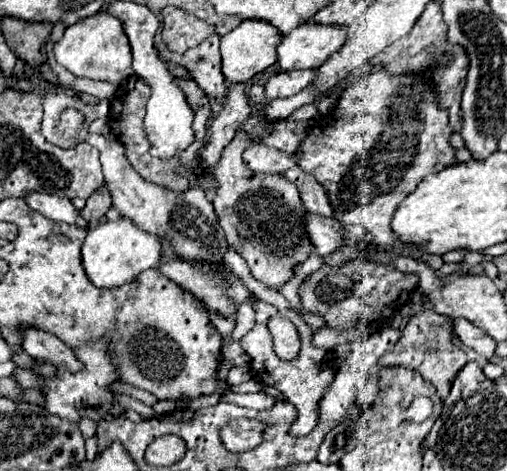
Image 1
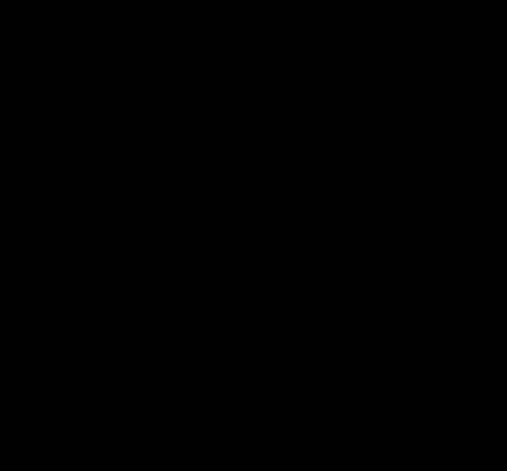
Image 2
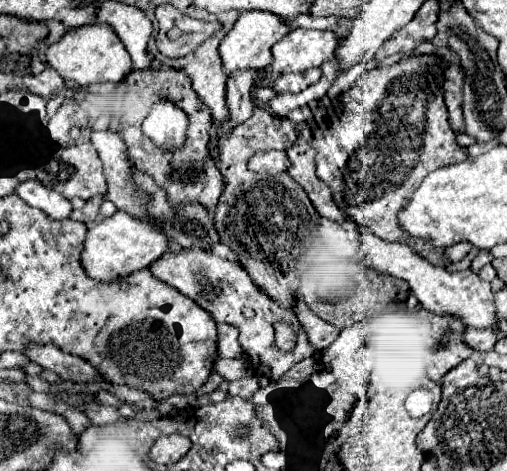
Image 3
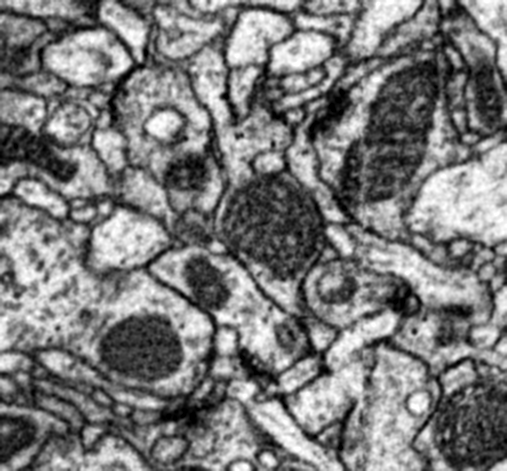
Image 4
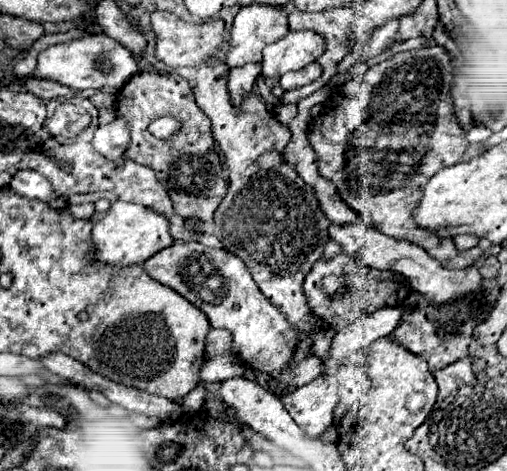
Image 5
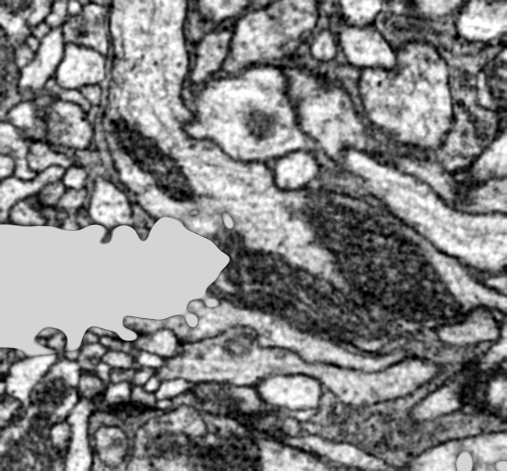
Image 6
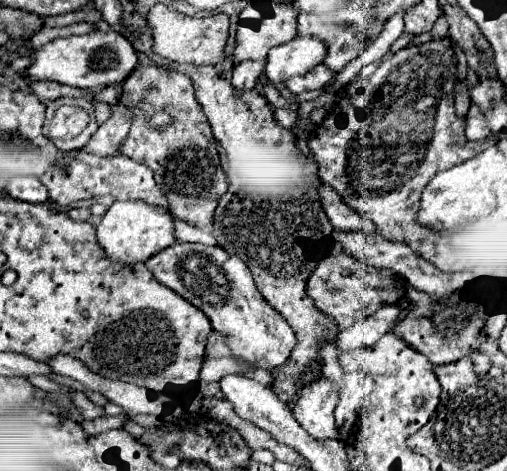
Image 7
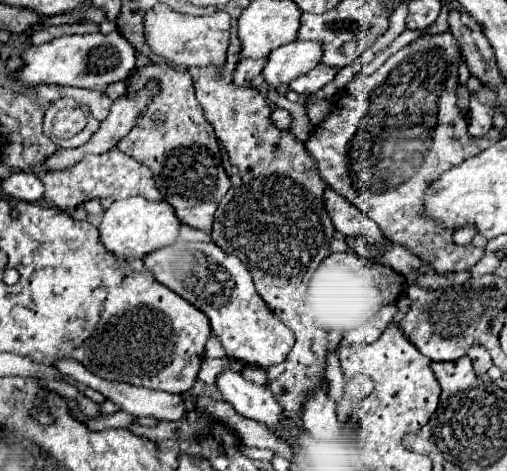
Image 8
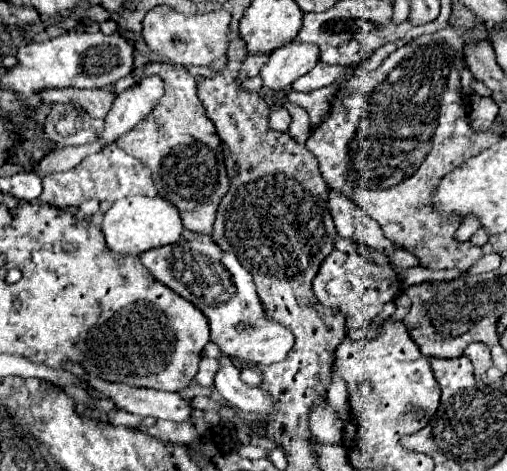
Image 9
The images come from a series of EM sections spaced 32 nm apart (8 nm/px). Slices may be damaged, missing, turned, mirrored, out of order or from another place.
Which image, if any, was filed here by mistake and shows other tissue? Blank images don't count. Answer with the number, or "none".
6

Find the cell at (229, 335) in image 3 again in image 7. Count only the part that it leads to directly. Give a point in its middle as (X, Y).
(216, 348)

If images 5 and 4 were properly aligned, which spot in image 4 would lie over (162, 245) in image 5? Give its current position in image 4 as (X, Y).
(163, 246)

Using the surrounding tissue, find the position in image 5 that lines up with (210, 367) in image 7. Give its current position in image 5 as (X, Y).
(207, 368)

